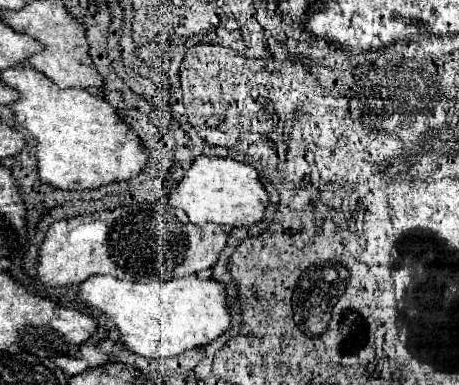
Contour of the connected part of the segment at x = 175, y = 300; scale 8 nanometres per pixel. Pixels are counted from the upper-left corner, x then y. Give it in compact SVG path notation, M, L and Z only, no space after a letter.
M92 275L76 287L76 295L84 303L108 315L120 333L120 343L130 353L136 353L142 357L180 355L186 349L194 349L194 347L202 347L210 343L212 339L222 335L230 325L230 315L228 315L226 301L224 301L224 285L212 279L200 279L196 275L186 275L186 277L170 279L170 281L154 281L154 283L126 281L126 279L116 279L110 275Z

